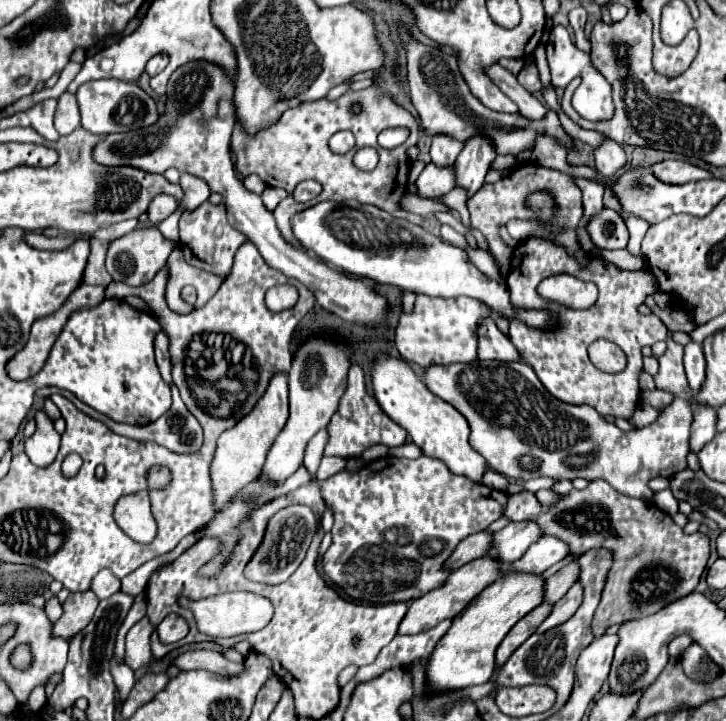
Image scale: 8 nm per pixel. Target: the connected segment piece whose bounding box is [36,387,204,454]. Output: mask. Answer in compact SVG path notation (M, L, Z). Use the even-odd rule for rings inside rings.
M43 387L36 391L36 395L43 398L50 397L55 393L59 393L69 399L77 407L77 409L90 417L103 422L110 430L119 435L134 438L134 440L140 440L140 442L156 442L156 444L160 444L160 446L164 446L164 448L168 448L168 450L172 450L172 452L178 452L178 454L198 452L198 450L200 450L200 446L202 446L202 438L204 438L204 436L202 436L202 428L200 428L198 420L196 420L196 418L188 412L188 408L184 406L184 402L182 402L182 398L180 398L180 394L178 394L178 388L172 388L172 408L170 408L164 416L160 416L160 420L156 420L156 422L152 422L152 424L145 425L129 425L114 422L107 416L96 412L96 410L90 408L90 406L84 404L71 392L66 390L58 389L56 387Z

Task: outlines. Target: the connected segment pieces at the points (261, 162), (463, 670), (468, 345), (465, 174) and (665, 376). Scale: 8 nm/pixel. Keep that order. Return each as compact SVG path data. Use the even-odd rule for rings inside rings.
M366 88L360 92L346 92L334 102L328 100L316 100L316 102L302 102L300 106L286 110L278 124L272 128L248 136L240 124L234 126L232 132L232 150L236 154L236 168L242 176L248 174L258 174L268 186L280 186L284 188L290 196L296 188L298 182L302 180L318 180L322 184L322 194L316 198L316 202L322 200L332 200L332 202L342 202L348 198L360 200L364 204L376 204L378 208L384 208L386 212L394 214L396 218L406 218L412 224L422 224L422 216L414 216L410 212L404 212L398 202L406 190L406 180L408 180L408 156L406 148L414 146L418 140L418 124L406 112L404 108L396 106L388 96L382 96L376 88ZM358 104L360 112L354 114L352 106ZM384 126L404 126L410 130L410 136L404 144L386 150L376 144L376 136L384 130ZM340 130L350 130L356 136L356 146L348 154L334 154L328 148L328 138ZM372 146L378 150L380 162L372 172L362 172L354 166L352 156L356 150Z
M508 572L482 590L468 604L468 608L464 608L464 612L452 620L452 626L428 656L428 692L440 694L488 682L496 666L494 652L498 644L520 618L542 604L542 594L544 580L540 576L518 572Z
M416 296L412 314L402 314L396 328L396 348L404 360L428 368L432 364L448 366L454 362L476 360L476 326L492 312L480 300L458 298L430 298Z
M474 136L464 144L464 150L460 152L454 172L456 172L456 188L464 188L468 192L468 198L476 194L476 190L484 184L484 176L496 158L496 152L488 138Z
M672 334L668 336L668 348L666 352L658 358L660 362L660 372L656 374L654 382L658 388L668 390L672 394L682 394L686 392L688 396L692 396L692 392L688 392L688 382L684 376L684 366L682 366L682 354L684 354L684 346L672 340Z

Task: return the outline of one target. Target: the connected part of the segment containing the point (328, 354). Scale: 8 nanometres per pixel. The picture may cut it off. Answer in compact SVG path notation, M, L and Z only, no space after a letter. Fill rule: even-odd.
M310 338L300 346L300 350L292 360L292 368L288 376L290 418L282 428L282 432L276 436L272 448L268 450L266 464L258 476L262 484L282 484L288 476L292 476L302 466L306 444L318 430L326 428L328 420L338 408L338 400L346 388L348 368L350 368L350 354L346 346L342 346L336 340Z

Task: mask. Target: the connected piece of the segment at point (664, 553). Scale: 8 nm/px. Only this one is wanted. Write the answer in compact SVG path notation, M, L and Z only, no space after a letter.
M592 480L584 490L574 488L552 506L540 504L532 492L520 492L520 494L508 496L504 516L512 522L520 522L520 520L536 522L544 536L556 536L568 544L568 556L579 558L588 550L599 548L612 552L614 564L606 576L602 598L600 598L600 604L598 604L598 608L594 612L594 620L592 620L592 632L596 638L600 638L606 632L606 628L612 624L622 624L632 618L654 614L660 608L664 608L666 604L690 594L696 588L700 574L704 572L708 556L710 556L708 536L698 534L698 532L692 536L684 534L682 528L676 526L672 522L672 518L666 512L662 512L660 508L656 508L652 502L624 496L624 494L612 490L604 480Z

